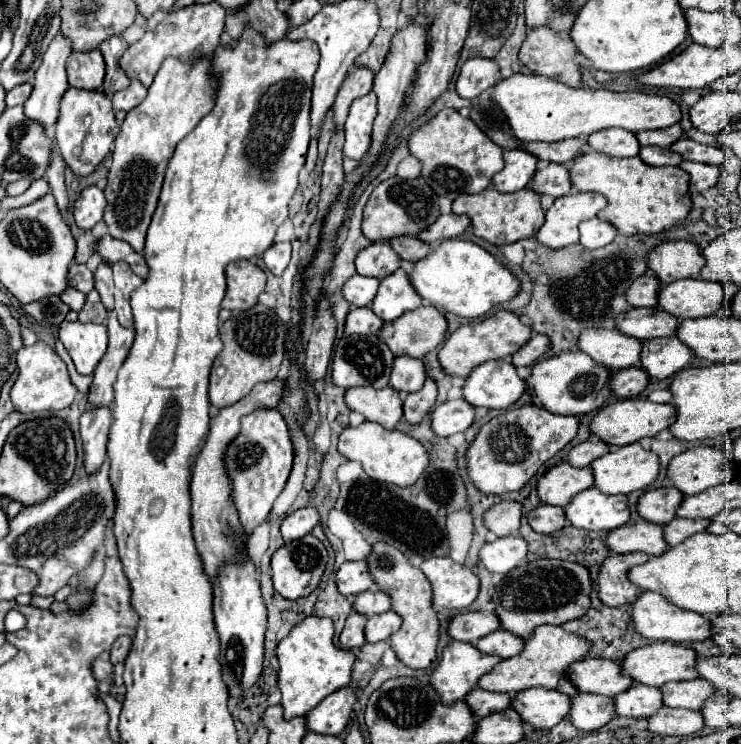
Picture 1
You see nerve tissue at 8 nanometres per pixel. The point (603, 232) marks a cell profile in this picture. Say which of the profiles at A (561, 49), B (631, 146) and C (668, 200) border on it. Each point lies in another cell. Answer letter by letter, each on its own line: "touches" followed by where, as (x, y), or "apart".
A: apart
B: apart
C: touches (608, 224)

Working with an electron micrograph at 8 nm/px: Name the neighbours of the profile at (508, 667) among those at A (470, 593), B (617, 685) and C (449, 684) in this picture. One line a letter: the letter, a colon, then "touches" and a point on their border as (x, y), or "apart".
A: apart
B: touches (575, 662)
C: touches (488, 672)

